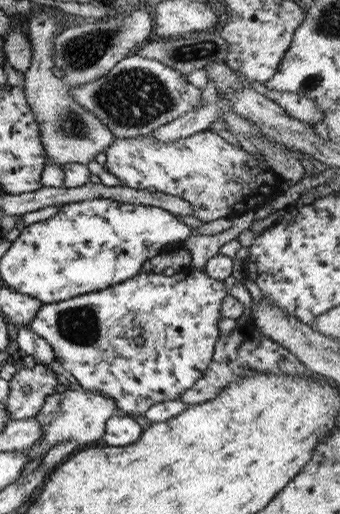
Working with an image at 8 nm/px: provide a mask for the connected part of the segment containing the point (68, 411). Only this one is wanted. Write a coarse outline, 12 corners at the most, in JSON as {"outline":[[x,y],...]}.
{"outline":[[67,386],[35,414],[43,432],[25,451],[90,444],[116,414],[105,394]]}

